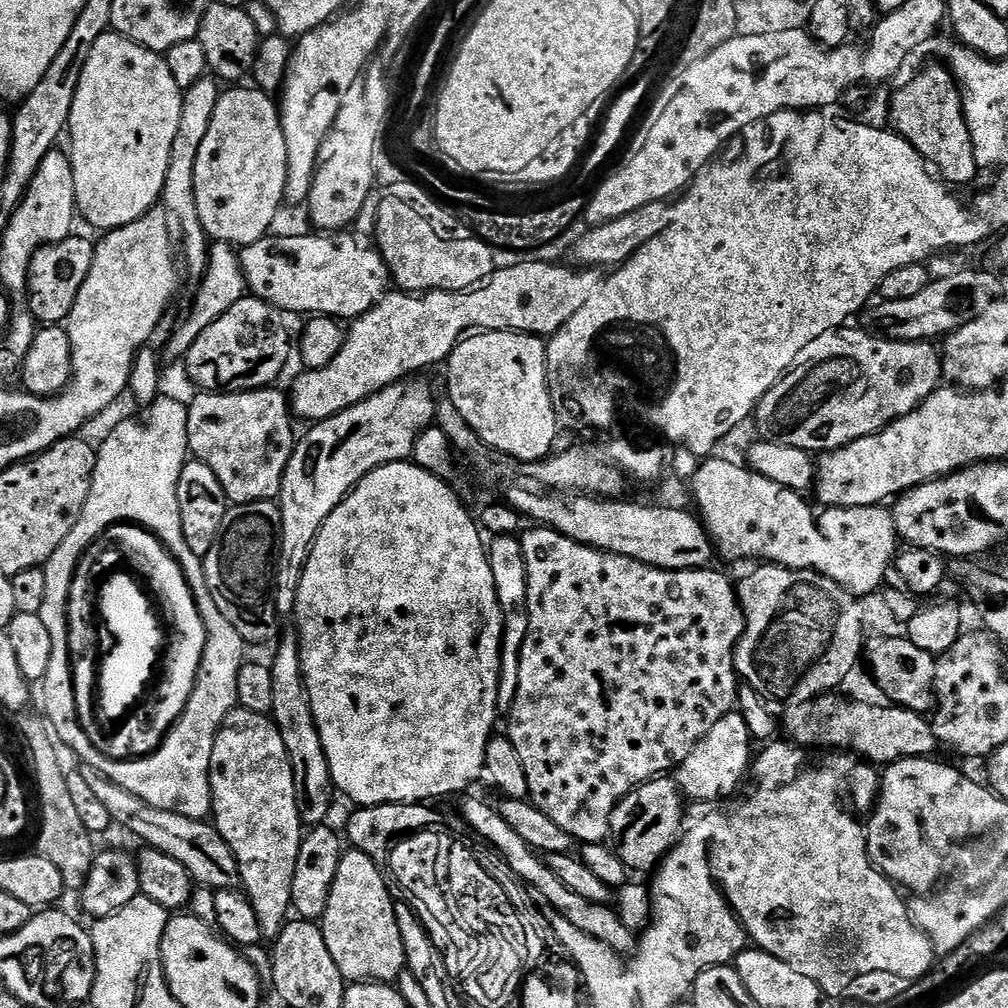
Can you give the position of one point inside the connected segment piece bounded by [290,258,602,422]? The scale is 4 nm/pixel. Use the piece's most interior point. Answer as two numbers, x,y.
403,333

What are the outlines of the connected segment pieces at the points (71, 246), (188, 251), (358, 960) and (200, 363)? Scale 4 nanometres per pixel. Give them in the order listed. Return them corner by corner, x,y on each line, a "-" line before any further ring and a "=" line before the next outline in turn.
73,234
57,244
47,244
39,248
28,266
27,295
32,295
31,315
41,325
60,326
65,323
74,310
74,298
78,298
78,290
82,290
82,282
90,272
94,262
96,245
84,236
=
211,75
203,76
194,82
194,86
183,89
182,122
178,122
178,134
174,134
174,150
170,150
170,166
166,170
162,197
164,211
178,225
179,239
180,236
184,239
183,263
185,260
189,270
195,274
203,273
208,264
210,238
204,233
204,227
198,218
198,208
194,206
194,162
198,162
198,149
206,139
206,130
210,130
210,118
214,118
214,106
218,106
221,91
221,85
=
355,850
341,855
326,910
318,923
345,981
392,984
406,971
402,930
396,917
397,901
392,900
392,892
377,861
=
245,294
218,322
210,322
202,334
198,334
198,342
190,346
182,364
188,367
188,376
197,384
200,392
252,392
256,388
266,388
275,385
276,379
284,372
288,364
288,355
293,355
294,344
288,341
288,328
284,325
285,313
270,306
264,300
251,294

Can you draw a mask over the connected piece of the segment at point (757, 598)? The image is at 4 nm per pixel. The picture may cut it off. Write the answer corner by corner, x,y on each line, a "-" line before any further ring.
765,563
762,568
756,568
741,584
738,584
738,599
740,601
740,609
744,612
744,622
746,625
746,638
736,643
736,675
741,681
747,682
759,694
765,692
773,692
782,699
791,701
795,698
797,701
815,699
817,696
831,693
836,687
851,674
856,668
856,663
862,660
864,648
864,633
866,633
865,624
857,619
857,597
852,596
839,585
838,582
832,581
830,578
822,575
820,572
814,572
810,569
790,569
784,568
780,564

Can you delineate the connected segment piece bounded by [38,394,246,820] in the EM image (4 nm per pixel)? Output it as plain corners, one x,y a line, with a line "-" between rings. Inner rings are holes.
164,394
152,401
150,411
152,413
148,416
148,424
139,424
136,420
124,420
101,444
98,444
96,465
92,475
90,495
86,498
86,506
78,518
78,522
74,522
74,530
70,530
70,534
66,534
62,546
58,546
58,550
54,550
54,554
48,559
48,563
43,565
46,574
46,599
42,602
40,617
42,623
46,625
47,633
50,634
51,649
46,674
38,684
40,704
44,707
42,715
48,721
53,737
65,749
68,747
77,756
77,761
80,764
94,766
96,772
101,772
106,779
122,786
122,790
130,790
130,794
150,802
150,806
171,808
173,812
181,812
183,816
203,820
212,815
210,754
214,750
214,738
218,734
226,714
230,714
238,707
238,670
242,670
242,666
246,663
246,656
244,656
246,641
242,638
242,634
238,634
238,630
234,630
234,625
231,622
226,622
226,618
222,618
222,610
218,610
213,596
209,594
208,604
196,604
198,614
202,618
202,626
206,630
206,642
187,705
180,711
180,717
175,724
168,729
168,734
164,737
160,747
143,758
117,762
106,754
102,754
98,750
98,746
94,746
94,742
90,742
90,734
84,728
81,713
76,707
77,677
74,675
74,659
72,660
71,654
68,653
68,644
70,648
70,636
68,640
70,609
66,590
72,587
72,575
76,572
76,565
79,564
81,556
100,537
96,530
100,528
106,532
121,522
131,522
135,516
144,516
144,524
147,520
154,520
154,518
156,520
172,520
174,528
178,528
180,515
178,514
176,487
184,465
190,459
188,451
188,404

